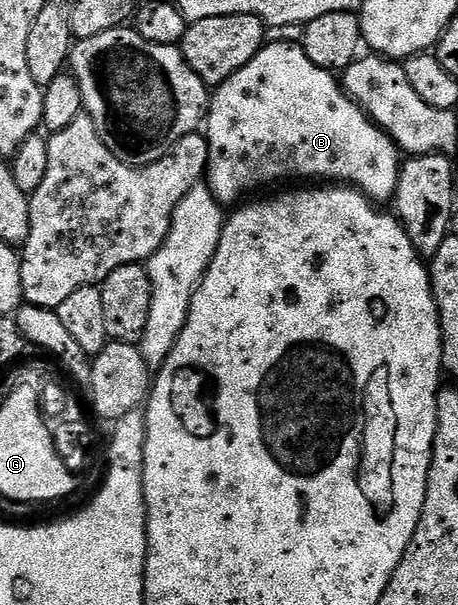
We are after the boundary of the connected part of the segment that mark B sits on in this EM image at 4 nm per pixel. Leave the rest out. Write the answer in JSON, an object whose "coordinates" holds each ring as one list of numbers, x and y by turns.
{"coordinates":[[267,43,248,66,240,66,232,78,217,85,204,121,204,135,210,147,208,186,223,206,237,205,237,200,257,184,278,184,281,180,318,180,314,182,353,186,375,202,390,202,404,163,394,139,348,95,335,73,316,66,308,58,301,43]]}

